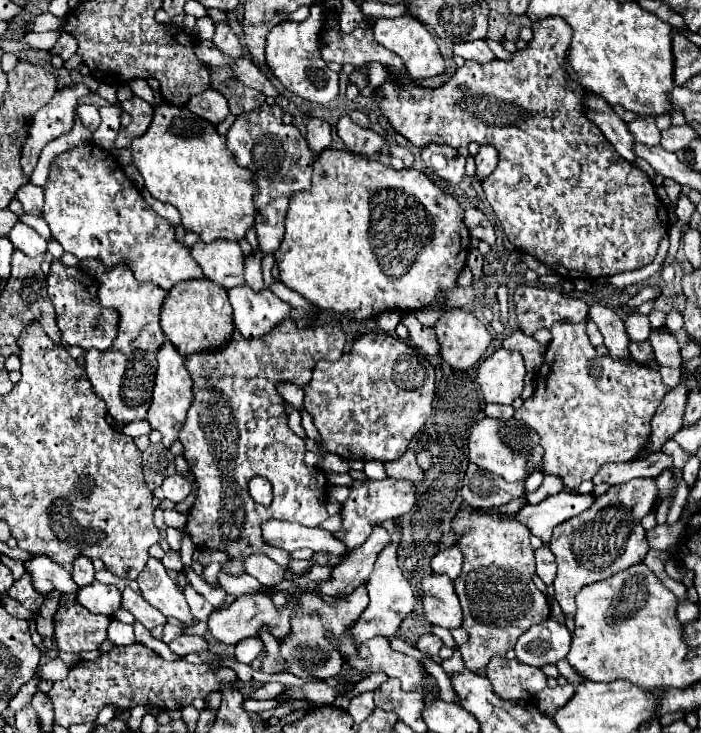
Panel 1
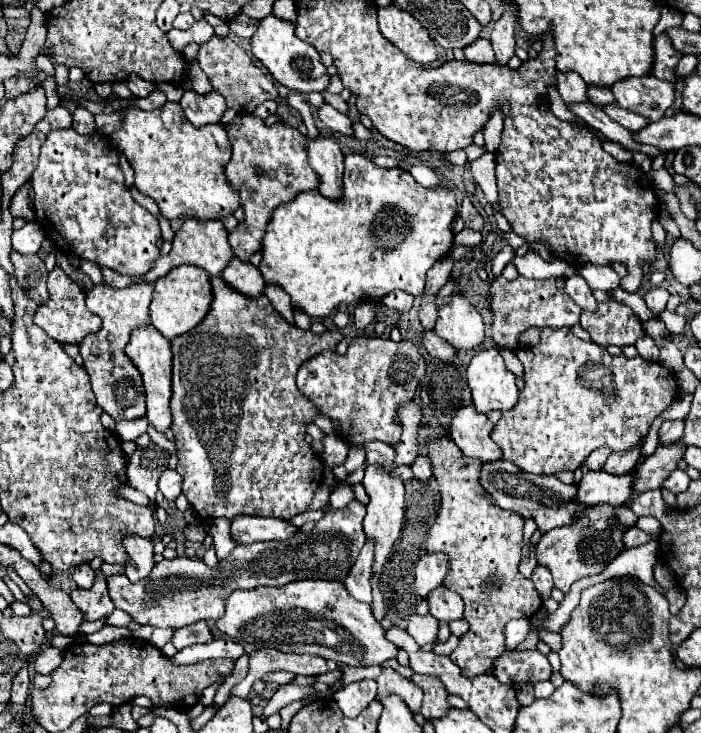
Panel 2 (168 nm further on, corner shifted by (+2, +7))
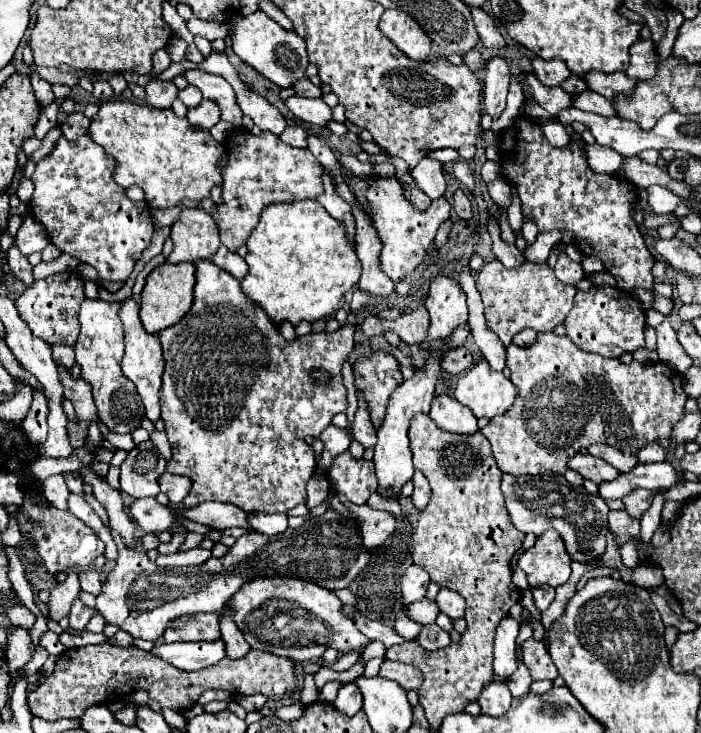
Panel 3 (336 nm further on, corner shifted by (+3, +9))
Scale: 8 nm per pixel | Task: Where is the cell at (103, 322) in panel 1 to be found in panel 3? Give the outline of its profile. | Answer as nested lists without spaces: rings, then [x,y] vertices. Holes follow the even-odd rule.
[[[64,271],[64,273],[54,273],[46,279],[36,281],[34,287],[28,287],[26,293],[18,301],[14,301],[20,317],[24,323],[30,327],[30,331],[46,341],[48,345],[64,343],[64,345],[74,345],[78,335],[80,335],[80,321],[78,321],[78,309],[82,301],[86,299],[84,295],[84,281],[76,271]]]

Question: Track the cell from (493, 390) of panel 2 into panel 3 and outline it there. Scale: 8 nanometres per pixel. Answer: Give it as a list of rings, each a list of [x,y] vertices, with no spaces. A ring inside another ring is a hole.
[[[482,359],[474,363],[466,373],[462,373],[454,395],[462,405],[472,409],[478,419],[492,419],[506,413],[506,409],[514,403],[518,391],[502,371],[494,371],[488,361]]]

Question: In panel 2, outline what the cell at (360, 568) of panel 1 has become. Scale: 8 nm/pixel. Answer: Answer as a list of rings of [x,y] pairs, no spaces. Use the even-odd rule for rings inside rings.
[[[295,581],[281,587],[257,587],[251,591],[233,591],[227,599],[225,615],[215,623],[217,629],[231,639],[241,639],[241,645],[247,653],[269,647],[277,651],[293,653],[311,653],[321,655],[323,659],[333,659],[343,665],[365,667],[381,665],[387,659],[397,657],[397,649],[391,641],[385,639],[385,629],[373,617],[371,607],[353,599],[345,585],[339,581]]]

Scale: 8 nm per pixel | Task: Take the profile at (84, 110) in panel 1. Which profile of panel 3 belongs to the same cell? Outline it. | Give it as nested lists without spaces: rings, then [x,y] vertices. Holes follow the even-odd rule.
[[[70,113],[68,119],[62,123],[62,133],[66,139],[78,139],[80,135],[86,135],[88,133],[88,127],[90,127],[90,119],[84,117],[84,113]]]

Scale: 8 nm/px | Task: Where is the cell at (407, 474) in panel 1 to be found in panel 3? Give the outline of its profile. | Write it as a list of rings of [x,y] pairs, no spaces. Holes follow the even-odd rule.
[[[358,393],[358,411],[356,411],[352,433],[354,433],[354,439],[364,445],[364,449],[374,449],[378,437],[376,437],[374,425],[370,425],[370,415],[366,413],[366,401],[362,401],[362,393]]]

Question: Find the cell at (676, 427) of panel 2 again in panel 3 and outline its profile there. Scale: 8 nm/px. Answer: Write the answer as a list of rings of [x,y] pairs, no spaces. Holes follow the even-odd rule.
[[[652,441],[650,445],[646,445],[644,449],[638,451],[638,461],[640,463],[658,463],[658,461],[666,461],[666,449],[658,443],[658,441]]]

